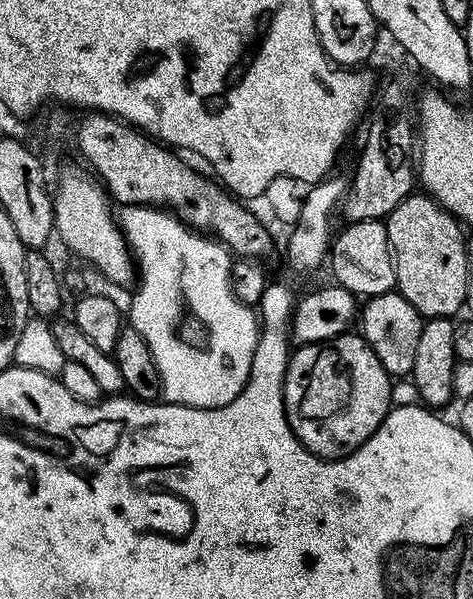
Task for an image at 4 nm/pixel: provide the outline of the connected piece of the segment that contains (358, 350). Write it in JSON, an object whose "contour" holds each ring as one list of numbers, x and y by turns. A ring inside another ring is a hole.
{"contour":[[345,333,339,335,337,339,325,339,323,343,306,343,297,346,291,352,288,360,288,368,284,374,284,412,288,415,288,424,290,429,298,437,300,444,307,451,312,451,319,459,341,459,344,455,354,453,354,449,358,449,364,442,369,439,374,432,380,427,392,407,392,384,393,380,386,373,386,369,382,369,382,361,378,361,376,354,370,349,370,345,359,334]]}

